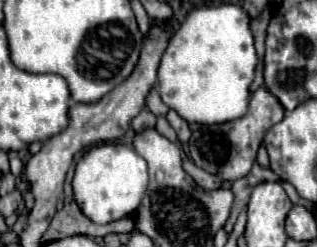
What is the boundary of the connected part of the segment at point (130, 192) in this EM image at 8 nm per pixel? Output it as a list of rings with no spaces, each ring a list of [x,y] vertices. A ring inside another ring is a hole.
[[[99,144],[85,152],[75,166],[73,192],[83,214],[97,224],[129,216],[141,204],[147,190],[147,162],[125,144]]]

